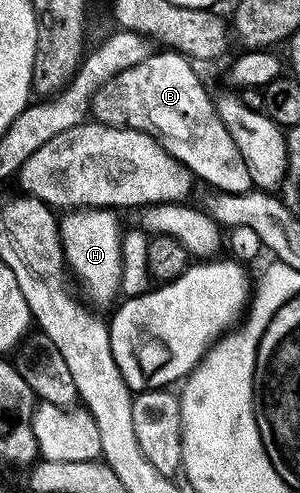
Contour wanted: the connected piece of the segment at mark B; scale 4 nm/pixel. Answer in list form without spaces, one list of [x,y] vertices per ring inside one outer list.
[[[161,49],[138,66],[120,71],[93,94],[91,115],[98,123],[112,127],[130,127],[136,131],[148,131],[164,141],[165,152],[175,157],[198,180],[210,183],[217,193],[244,195],[253,187],[251,173],[243,165],[231,133],[217,116],[214,100],[209,99],[197,71],[186,56],[172,50]]]

